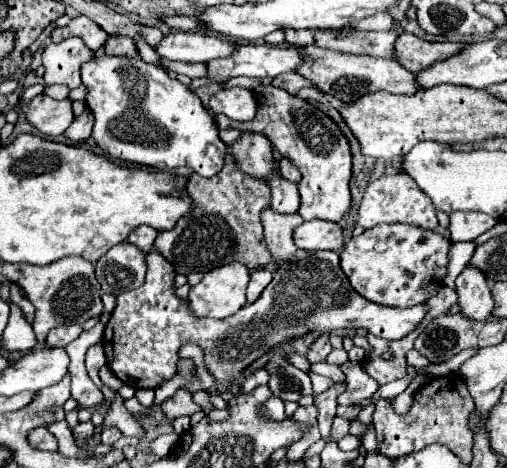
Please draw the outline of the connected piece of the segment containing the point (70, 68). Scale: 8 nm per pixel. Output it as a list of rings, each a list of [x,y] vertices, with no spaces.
[[[69,37],[63,39],[61,43],[47,45],[41,57],[45,67],[45,75],[43,75],[45,85],[67,85],[69,89],[75,89],[81,83],[79,67],[87,59],[95,57],[95,53],[87,51],[81,39]]]

